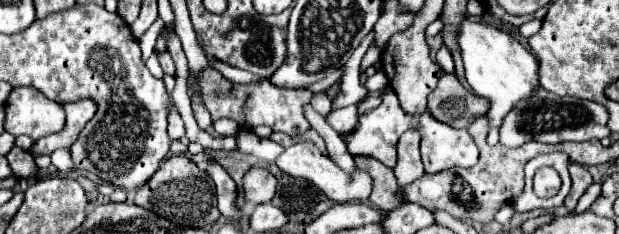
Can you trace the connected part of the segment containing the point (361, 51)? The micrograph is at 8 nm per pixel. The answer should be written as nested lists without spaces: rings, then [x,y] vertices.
[[[373,30],[366,36],[357,50],[353,52],[353,56],[349,58],[349,62],[345,64],[345,74],[341,78],[341,92],[337,94],[337,98],[333,100],[333,110],[335,108],[343,108],[349,104],[357,104],[361,98],[365,98],[369,92],[359,84],[360,65],[363,56],[373,41]]]

